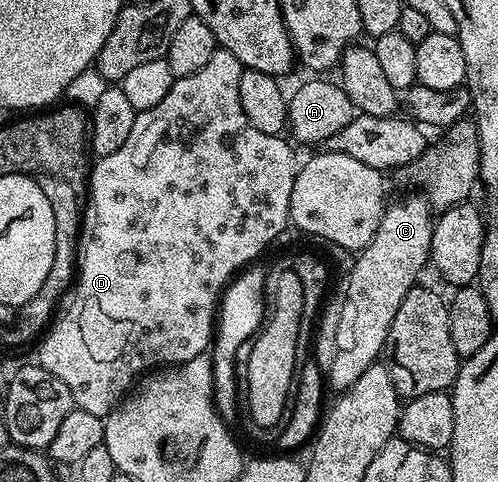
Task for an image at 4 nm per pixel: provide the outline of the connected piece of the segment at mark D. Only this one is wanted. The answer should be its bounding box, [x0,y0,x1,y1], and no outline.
[36,49,299,419]

